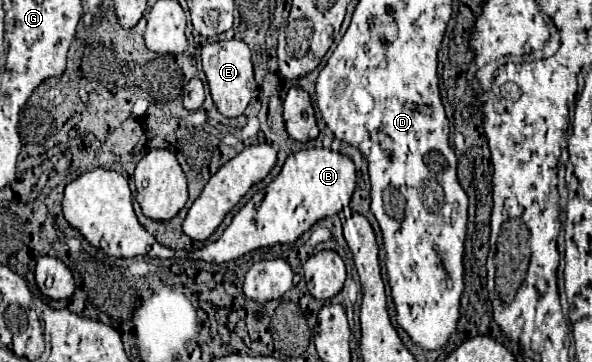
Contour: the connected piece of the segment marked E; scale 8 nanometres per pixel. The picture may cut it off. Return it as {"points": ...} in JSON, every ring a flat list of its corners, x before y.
{"points":[[218,40,212,44,206,44,202,48,202,68,210,86,212,100,220,114,226,118,236,118,240,116,248,102,252,100,252,94,256,90,254,82,254,70,252,70,252,60,250,60,250,48,242,40]]}

